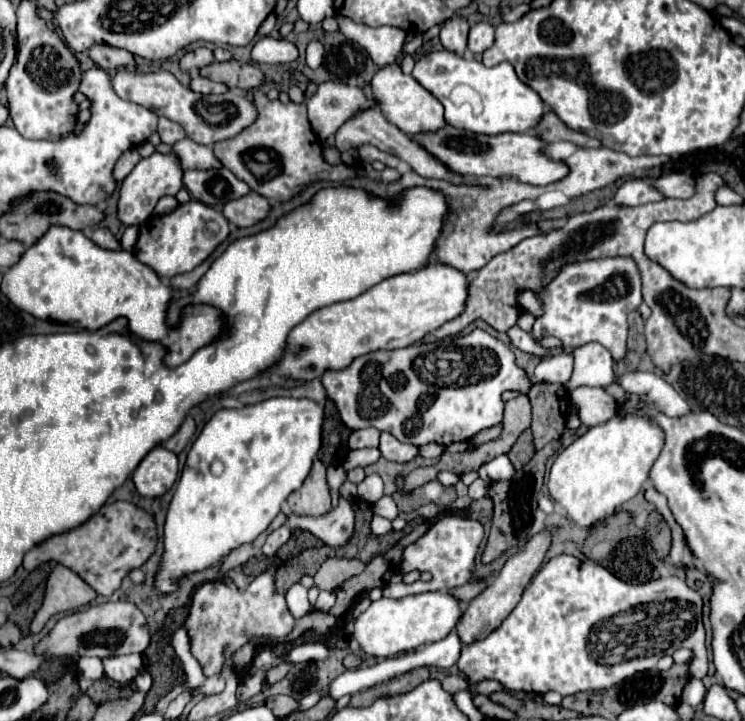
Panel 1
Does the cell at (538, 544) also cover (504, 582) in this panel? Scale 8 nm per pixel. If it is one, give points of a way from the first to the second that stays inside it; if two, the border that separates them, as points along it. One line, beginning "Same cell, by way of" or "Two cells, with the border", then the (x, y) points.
Same cell, by way of (519, 561)

